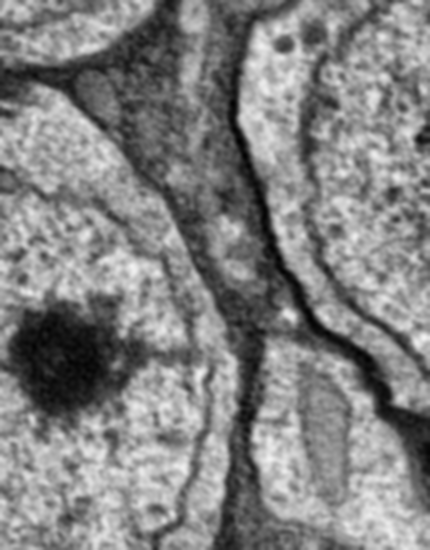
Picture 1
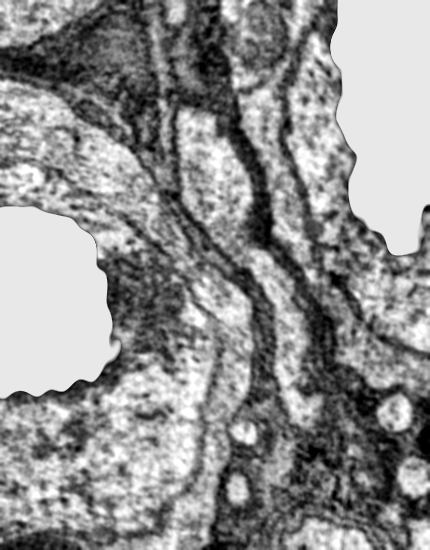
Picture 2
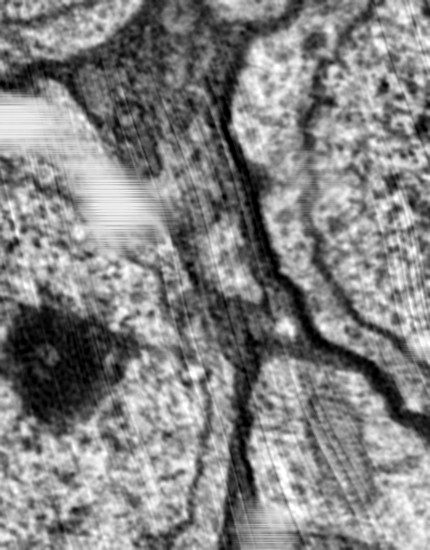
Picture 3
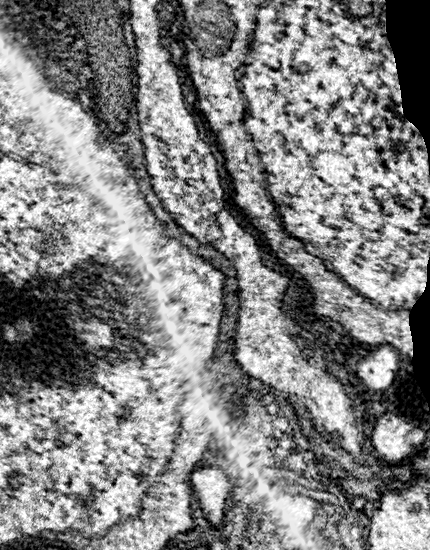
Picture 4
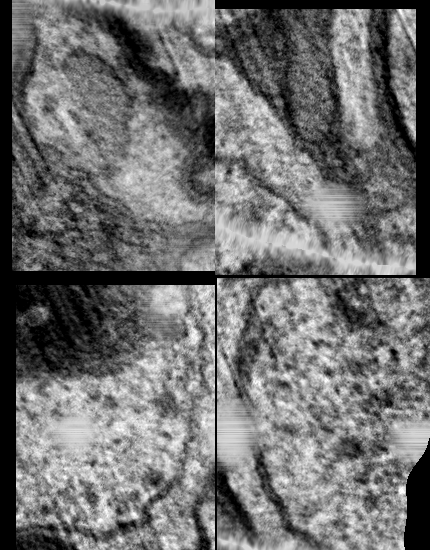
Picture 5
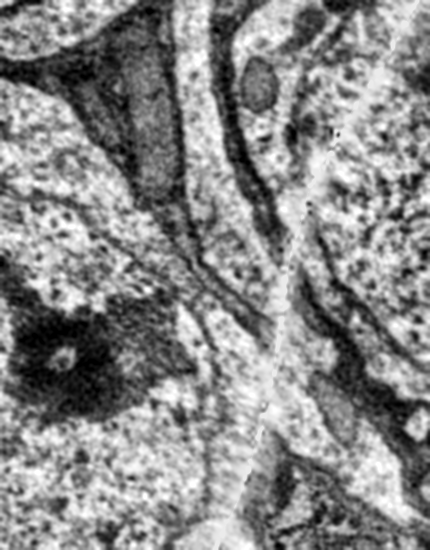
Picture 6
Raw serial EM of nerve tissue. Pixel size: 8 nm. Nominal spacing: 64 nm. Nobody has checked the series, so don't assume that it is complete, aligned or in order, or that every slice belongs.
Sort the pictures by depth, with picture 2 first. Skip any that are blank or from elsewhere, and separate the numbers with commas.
2, 4, 6, 5, 1, 3

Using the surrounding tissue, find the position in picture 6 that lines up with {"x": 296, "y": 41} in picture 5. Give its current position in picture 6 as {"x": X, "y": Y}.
{"x": 137, "y": 85}

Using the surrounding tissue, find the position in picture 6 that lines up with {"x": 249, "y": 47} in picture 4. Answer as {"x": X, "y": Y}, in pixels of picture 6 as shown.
{"x": 295, "y": 103}

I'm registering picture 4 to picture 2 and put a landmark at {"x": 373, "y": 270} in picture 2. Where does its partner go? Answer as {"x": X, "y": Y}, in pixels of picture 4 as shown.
{"x": 339, "y": 232}

